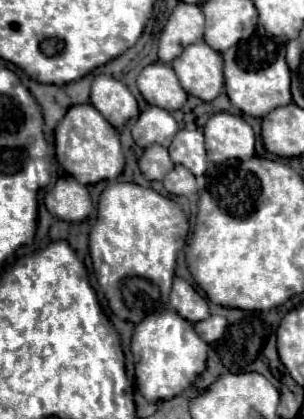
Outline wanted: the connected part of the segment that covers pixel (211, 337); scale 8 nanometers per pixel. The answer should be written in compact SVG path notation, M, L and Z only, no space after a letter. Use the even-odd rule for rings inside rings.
M210 316L204 322L196 322L194 330L204 342L216 342L226 330L226 318L224 316Z

